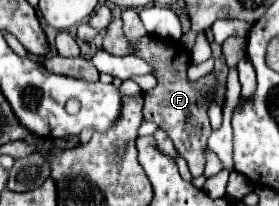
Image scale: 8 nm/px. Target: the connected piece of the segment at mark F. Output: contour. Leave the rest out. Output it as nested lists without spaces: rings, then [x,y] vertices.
[[[119,16],[113,18],[113,22],[109,24],[109,28],[103,34],[103,50],[107,50],[109,54],[115,54],[115,56],[127,56],[127,54],[141,56],[153,68],[151,74],[157,78],[157,86],[153,90],[145,92],[145,96],[143,96],[143,100],[145,100],[143,116],[145,116],[145,120],[155,122],[161,130],[165,130],[169,134],[175,148],[187,160],[191,174],[201,176],[205,162],[207,162],[207,158],[205,158],[207,138],[211,134],[207,110],[209,110],[209,104],[215,102],[217,76],[211,72],[195,82],[189,80],[187,70],[191,66],[191,58],[189,58],[189,52],[179,42],[171,42],[161,36],[145,36],[145,38],[139,38],[135,44],[131,44],[123,32],[123,20]]]

